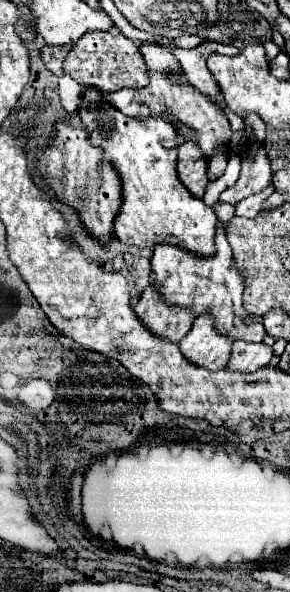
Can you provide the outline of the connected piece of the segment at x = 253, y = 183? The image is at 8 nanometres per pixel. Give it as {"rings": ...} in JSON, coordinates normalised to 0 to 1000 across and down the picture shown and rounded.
{"rings":[[[859,238],[828,260],[831,289],[810,313],[762,326],[755,338],[814,346],[834,336],[910,321],[938,304],[938,289],[907,243]]]}

